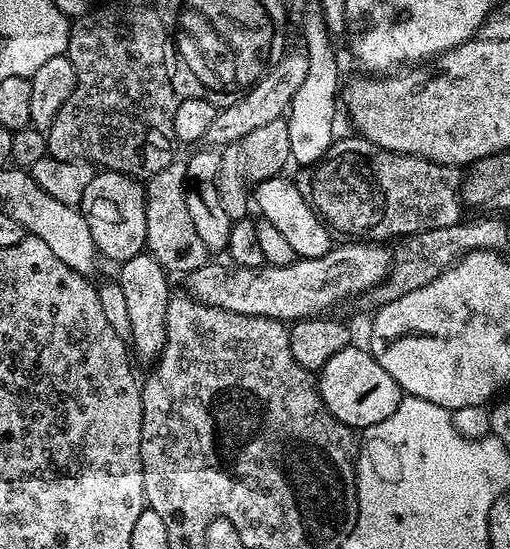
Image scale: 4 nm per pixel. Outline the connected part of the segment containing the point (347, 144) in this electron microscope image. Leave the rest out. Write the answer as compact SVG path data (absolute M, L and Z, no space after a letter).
M336 139L311 176L309 199L336 237L351 242L395 242L414 232L459 223L465 212L461 195L465 176L456 165L390 152L368 140L354 139Z

